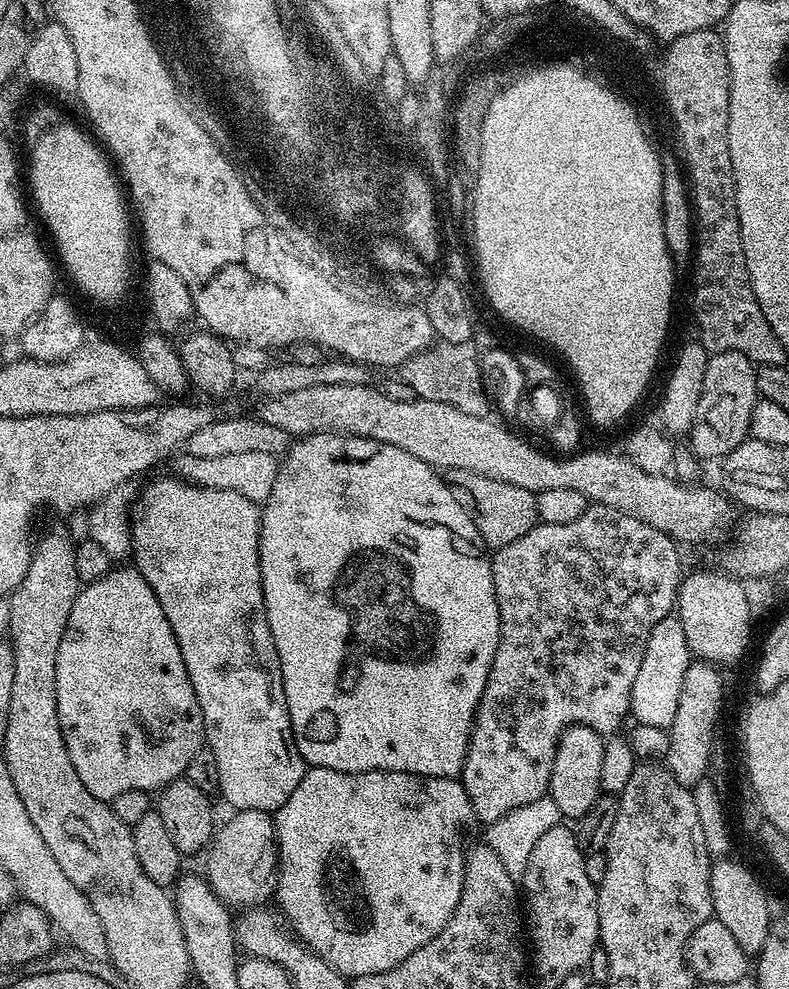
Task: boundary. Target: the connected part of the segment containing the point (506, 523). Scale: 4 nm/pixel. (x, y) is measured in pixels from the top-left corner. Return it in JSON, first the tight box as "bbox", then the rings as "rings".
{"bbox":[442,469,536,550],"rings":[[[447,469],[442,479],[454,494],[457,502],[464,507],[478,534],[489,549],[495,550],[522,538],[531,528],[536,527],[536,493],[522,486],[510,486],[510,482],[498,482],[470,470]]]}

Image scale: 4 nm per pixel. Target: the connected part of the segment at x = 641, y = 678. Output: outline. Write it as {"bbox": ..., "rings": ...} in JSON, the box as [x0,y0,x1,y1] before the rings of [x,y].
{"bbox":[628,614,693,730],"rings":[[[670,614],[662,618],[662,622],[658,622],[658,626],[650,630],[634,690],[630,690],[628,711],[636,724],[665,730],[672,727],[674,714],[678,710],[678,694],[682,694],[682,678],[686,678],[686,670],[693,660],[693,654],[686,642],[686,630],[682,630],[679,615]]]}

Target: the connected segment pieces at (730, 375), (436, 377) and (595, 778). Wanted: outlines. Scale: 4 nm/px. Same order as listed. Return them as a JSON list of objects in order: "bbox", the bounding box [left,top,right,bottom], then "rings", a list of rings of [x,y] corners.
[{"bbox":[690,352,757,461],"rings":[[[717,352],[709,355],[708,365],[700,381],[700,397],[690,433],[690,439],[692,439],[690,447],[701,461],[716,459],[719,461],[728,453],[733,452],[742,441],[749,439],[750,410],[754,410],[757,399],[756,368],[746,357],[737,352]]]},{"bbox":[399,341,492,419],"rings":[[[439,341],[403,362],[399,379],[410,382],[421,400],[443,402],[460,409],[462,414],[487,419],[492,412],[492,403],[486,395],[481,380],[480,350],[473,341],[446,343]]]},{"bbox":[548,724,605,818],"rings":[[[585,724],[567,728],[556,747],[554,766],[548,783],[548,796],[558,806],[561,817],[581,818],[595,806],[602,789],[602,758],[604,757],[605,737]]]}]

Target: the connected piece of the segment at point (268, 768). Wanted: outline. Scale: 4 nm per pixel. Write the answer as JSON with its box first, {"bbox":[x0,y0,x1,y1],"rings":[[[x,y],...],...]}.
{"bbox":[130,478,306,814],"rings":[[[167,478],[168,480],[152,480],[137,495],[134,501],[137,520],[130,524],[130,556],[137,572],[146,578],[146,582],[156,592],[158,602],[174,630],[174,638],[178,642],[178,650],[182,650],[182,662],[186,662],[186,674],[194,686],[194,694],[198,698],[198,706],[202,706],[206,747],[214,754],[214,762],[218,762],[219,795],[224,795],[233,809],[262,810],[272,814],[294,794],[294,786],[305,774],[306,765],[300,757],[296,740],[292,737],[292,723],[286,706],[284,679],[280,669],[278,650],[274,646],[274,638],[270,634],[270,626],[264,609],[264,591],[260,581],[260,513],[261,509],[251,500],[242,498],[242,494],[234,494],[234,490],[214,490],[198,488],[186,480]]]}

